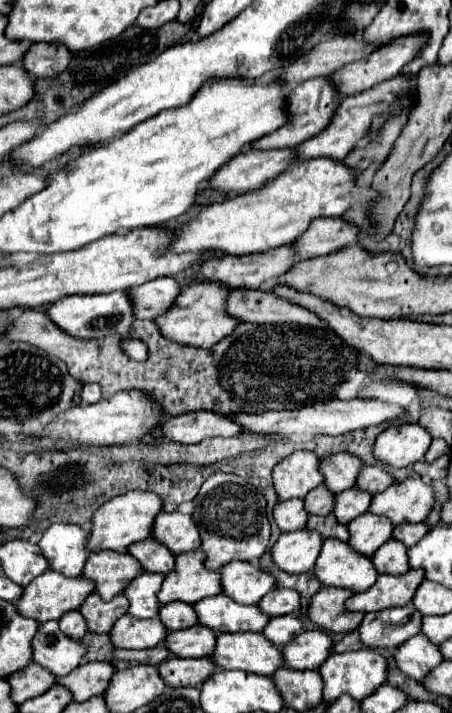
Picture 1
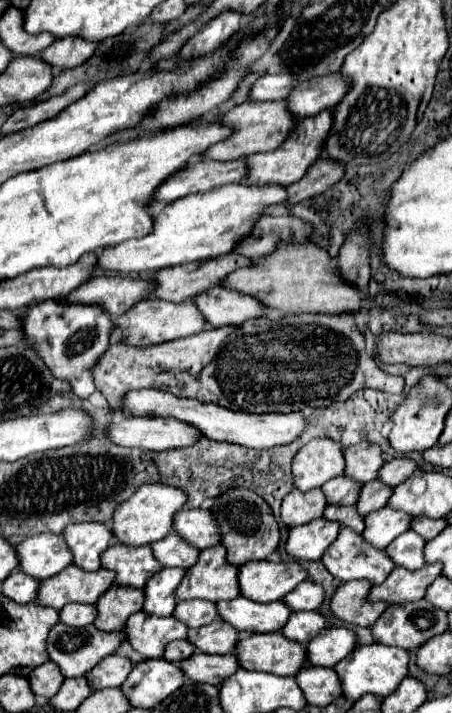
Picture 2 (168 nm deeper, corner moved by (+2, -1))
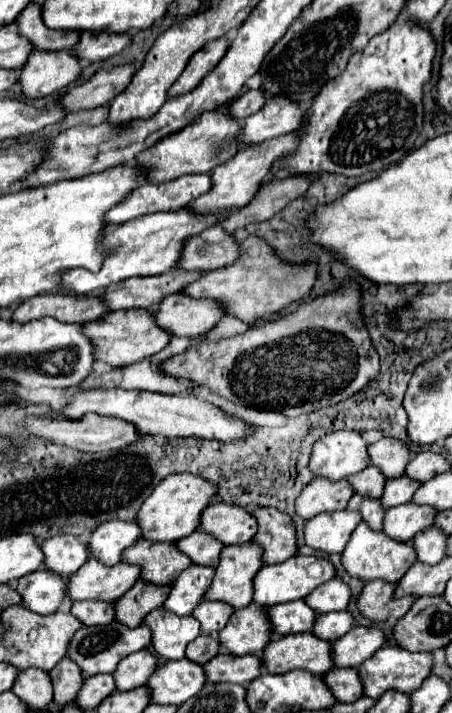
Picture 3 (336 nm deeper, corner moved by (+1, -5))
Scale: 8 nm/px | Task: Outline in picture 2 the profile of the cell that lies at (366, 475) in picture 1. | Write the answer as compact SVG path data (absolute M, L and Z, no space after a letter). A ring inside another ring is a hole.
M400 457L400 459L392 459L390 463L386 463L380 473L378 473L378 479L396 487L400 483L404 483L410 475L414 475L416 471L420 471L420 465L414 461L414 459L408 459L408 457Z

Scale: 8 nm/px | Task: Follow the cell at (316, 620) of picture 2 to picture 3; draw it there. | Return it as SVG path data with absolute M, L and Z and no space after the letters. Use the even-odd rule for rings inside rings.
M337 611L337 613L325 613L317 615L311 633L323 641L333 643L341 635L345 635L353 627L353 617L347 611Z

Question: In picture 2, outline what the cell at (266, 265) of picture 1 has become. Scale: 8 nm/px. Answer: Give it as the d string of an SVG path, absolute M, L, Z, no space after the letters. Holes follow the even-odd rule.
M232 253L222 255L220 259L208 259L204 263L186 263L180 267L160 269L154 275L154 295L172 303L192 299L200 291L216 287L216 283L220 283L226 275L230 275L238 267L246 267L248 263L250 259Z

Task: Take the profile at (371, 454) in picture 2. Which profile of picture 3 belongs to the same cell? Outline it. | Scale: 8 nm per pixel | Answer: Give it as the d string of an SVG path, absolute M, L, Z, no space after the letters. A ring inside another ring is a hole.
M381 437L377 443L369 445L367 451L371 465L377 467L387 479L403 475L405 463L409 461L409 451L401 441Z

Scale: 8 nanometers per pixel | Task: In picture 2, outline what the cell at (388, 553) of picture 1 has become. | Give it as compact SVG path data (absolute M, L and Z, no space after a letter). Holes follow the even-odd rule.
M410 529L402 533L398 539L394 539L386 547L386 551L396 565L414 571L414 569L424 567L424 545L426 545L424 537L416 535L416 531Z

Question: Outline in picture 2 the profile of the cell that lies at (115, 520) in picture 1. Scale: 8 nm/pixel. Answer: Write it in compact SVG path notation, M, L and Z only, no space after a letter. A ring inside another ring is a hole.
M146 483L146 485L142 485L132 495L132 499L128 499L120 507L116 507L114 521L112 521L114 537L120 543L126 543L126 541L132 541L132 539L150 539L150 541L128 543L130 547L142 547L142 545L148 545L148 543L164 539L168 533L172 533L174 515L176 515L176 511L182 509L186 499L188 499L186 491L182 491L182 489L174 487L174 485L166 485L166 483Z

